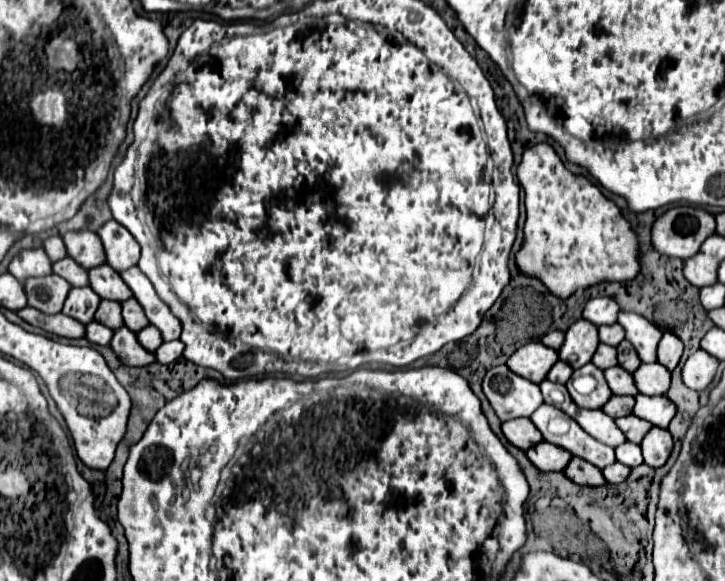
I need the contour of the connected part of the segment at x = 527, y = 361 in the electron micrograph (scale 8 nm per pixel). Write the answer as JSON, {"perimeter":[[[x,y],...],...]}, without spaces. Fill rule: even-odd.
{"perimeter":[[[530,341],[524,347],[520,347],[508,359],[506,365],[516,375],[520,375],[532,383],[542,383],[556,361],[558,361],[558,353],[554,349],[542,345],[540,341]]]}

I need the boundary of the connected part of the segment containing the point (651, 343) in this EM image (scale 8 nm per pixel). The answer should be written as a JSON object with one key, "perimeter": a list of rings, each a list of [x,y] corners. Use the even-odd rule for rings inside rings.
{"perimeter":[[[620,313],[618,323],[626,329],[626,339],[634,345],[638,351],[638,357],[642,363],[654,363],[656,361],[656,349],[662,339],[662,329],[644,319],[636,313]]]}

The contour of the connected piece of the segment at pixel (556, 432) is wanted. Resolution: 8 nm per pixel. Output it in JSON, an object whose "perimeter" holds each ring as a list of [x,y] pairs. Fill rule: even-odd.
{"perimeter":[[[544,403],[532,413],[530,419],[544,435],[544,441],[558,445],[600,469],[616,461],[612,447],[594,441],[582,427],[578,427],[578,423],[574,423],[574,419],[570,419],[558,407],[550,407],[548,403]]]}

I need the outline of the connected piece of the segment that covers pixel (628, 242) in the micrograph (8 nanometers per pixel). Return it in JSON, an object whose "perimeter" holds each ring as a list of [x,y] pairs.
{"perimeter":[[[538,143],[524,151],[518,165],[518,181],[526,191],[524,241],[516,253],[516,267],[522,275],[540,279],[552,295],[564,301],[578,289],[588,289],[606,281],[630,281],[640,273],[638,237],[620,207],[606,199],[588,177],[570,173],[548,143]]]}

